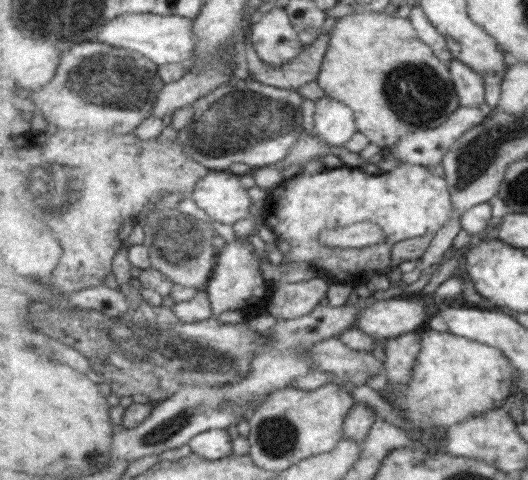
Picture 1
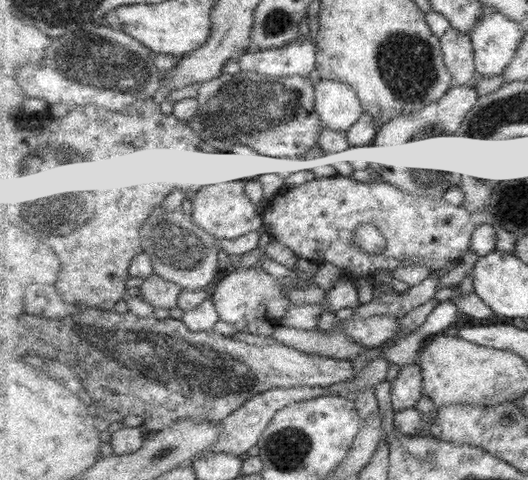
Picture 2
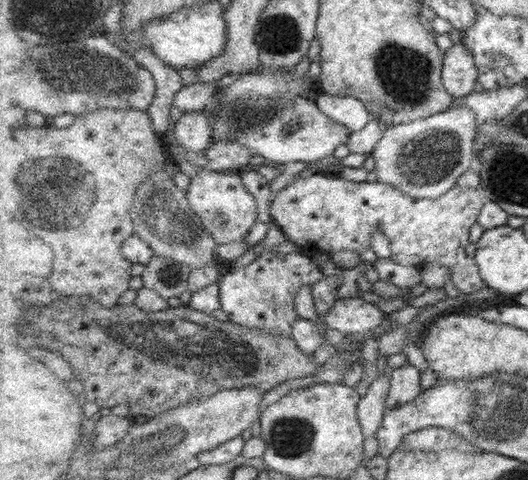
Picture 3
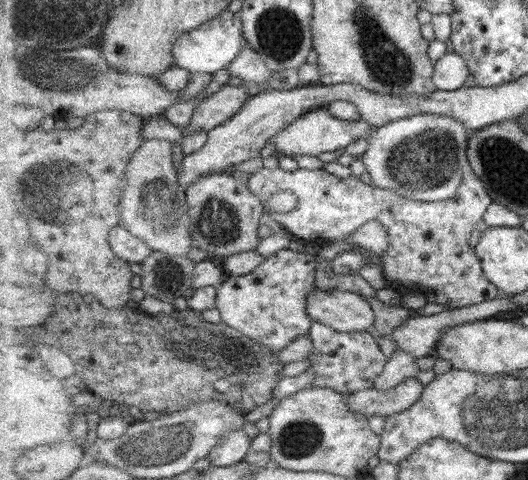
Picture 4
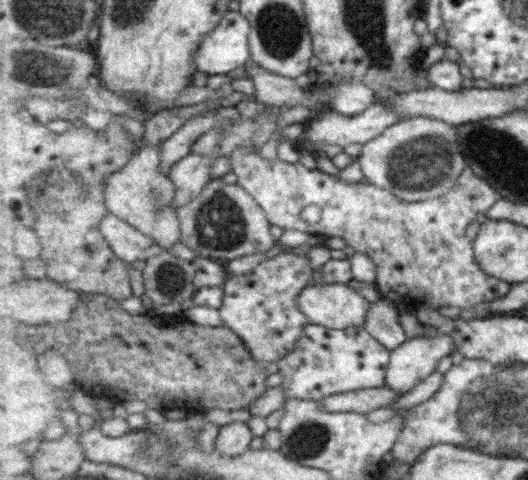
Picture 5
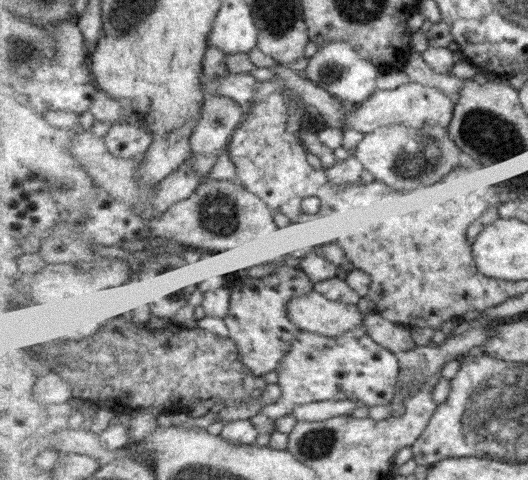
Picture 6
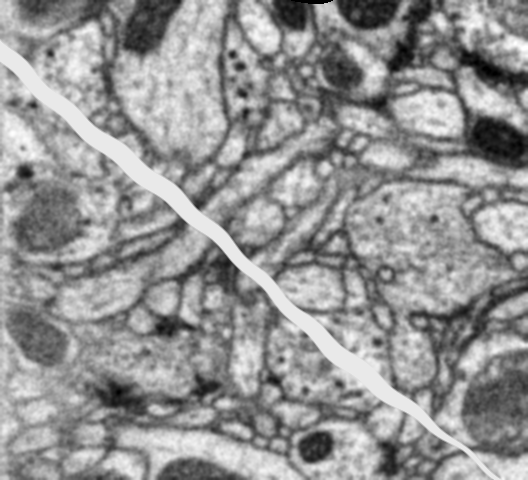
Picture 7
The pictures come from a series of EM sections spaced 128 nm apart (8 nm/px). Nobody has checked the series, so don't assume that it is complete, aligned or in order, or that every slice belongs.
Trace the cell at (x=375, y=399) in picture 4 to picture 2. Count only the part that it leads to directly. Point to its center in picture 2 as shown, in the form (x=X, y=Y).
(x=408, y=388)

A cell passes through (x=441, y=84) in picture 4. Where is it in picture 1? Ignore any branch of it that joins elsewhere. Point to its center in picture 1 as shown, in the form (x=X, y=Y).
(x=471, y=85)

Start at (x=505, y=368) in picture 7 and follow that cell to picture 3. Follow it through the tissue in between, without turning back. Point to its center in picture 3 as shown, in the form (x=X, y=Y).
(x=501, y=414)

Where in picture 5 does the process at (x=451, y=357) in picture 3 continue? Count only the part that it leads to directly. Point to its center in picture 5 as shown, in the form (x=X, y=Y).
(x=501, y=340)

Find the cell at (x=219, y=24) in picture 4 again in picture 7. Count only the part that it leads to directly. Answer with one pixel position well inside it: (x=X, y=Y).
(x=259, y=26)

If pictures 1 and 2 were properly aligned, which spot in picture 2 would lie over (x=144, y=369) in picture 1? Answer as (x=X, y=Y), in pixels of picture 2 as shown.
(x=144, y=386)

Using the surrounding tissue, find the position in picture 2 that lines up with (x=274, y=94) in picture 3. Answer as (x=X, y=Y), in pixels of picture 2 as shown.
(x=272, y=81)

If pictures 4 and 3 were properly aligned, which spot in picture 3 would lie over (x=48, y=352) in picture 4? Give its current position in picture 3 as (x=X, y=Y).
(x=46, y=357)

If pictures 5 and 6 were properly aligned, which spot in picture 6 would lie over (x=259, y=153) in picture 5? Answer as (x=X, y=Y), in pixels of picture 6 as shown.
(x=255, y=144)

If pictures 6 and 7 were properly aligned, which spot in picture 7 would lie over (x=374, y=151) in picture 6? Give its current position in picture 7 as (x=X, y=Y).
(x=380, y=153)

